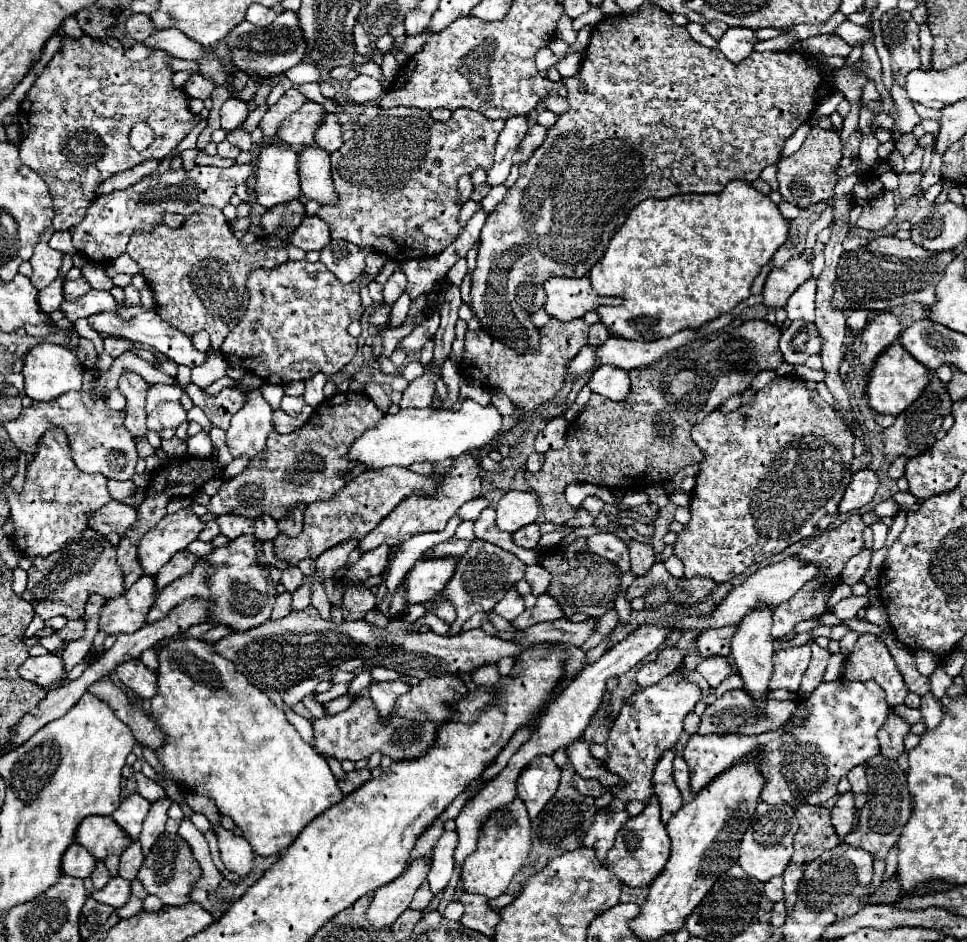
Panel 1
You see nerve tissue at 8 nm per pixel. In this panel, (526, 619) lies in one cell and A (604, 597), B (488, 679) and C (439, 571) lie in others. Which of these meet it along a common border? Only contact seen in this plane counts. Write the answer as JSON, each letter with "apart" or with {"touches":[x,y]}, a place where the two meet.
{"A":{"touches":[558,602]},"B":"apart","C":"apart"}

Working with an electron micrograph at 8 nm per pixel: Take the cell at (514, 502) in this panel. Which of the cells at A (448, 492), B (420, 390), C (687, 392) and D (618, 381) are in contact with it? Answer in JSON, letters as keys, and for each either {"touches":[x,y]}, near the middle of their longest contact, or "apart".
{"A":"apart","B":"apart","C":{"touches":[538,501]},"D":"apart"}

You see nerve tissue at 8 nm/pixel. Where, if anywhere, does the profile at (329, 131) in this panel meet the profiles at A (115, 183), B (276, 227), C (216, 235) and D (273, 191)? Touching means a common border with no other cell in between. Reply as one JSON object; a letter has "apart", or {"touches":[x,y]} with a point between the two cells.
{"A":"apart","B":"apart","C":"apart","D":"apart"}

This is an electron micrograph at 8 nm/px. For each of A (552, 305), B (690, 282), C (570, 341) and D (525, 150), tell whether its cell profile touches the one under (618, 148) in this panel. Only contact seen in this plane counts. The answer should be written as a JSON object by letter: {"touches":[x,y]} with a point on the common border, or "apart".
{"A":{"touches":[556,276]},"B":{"touches":[662,198]},"C":{"touches":[509,346]},"D":{"touches":[537,148]}}

